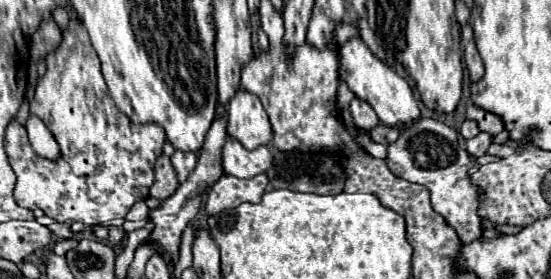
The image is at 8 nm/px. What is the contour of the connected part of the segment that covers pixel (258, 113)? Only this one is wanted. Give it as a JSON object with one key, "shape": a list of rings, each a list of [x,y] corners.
{"shape":[[[240,89],[228,103],[228,135],[238,139],[246,149],[256,149],[272,141],[272,129],[268,115],[260,99]]]}

